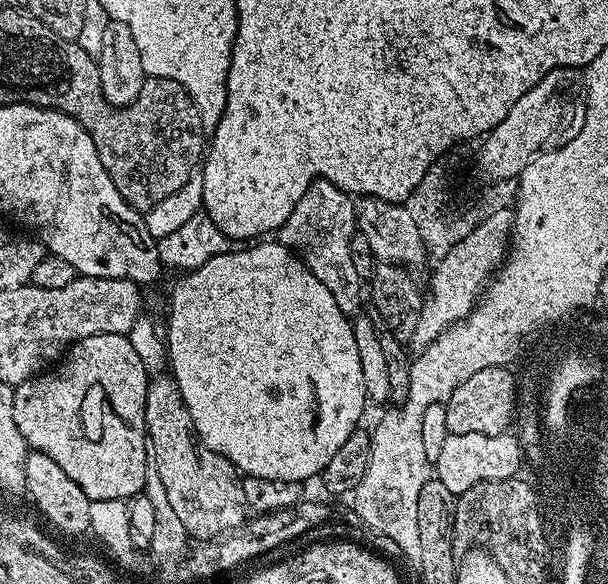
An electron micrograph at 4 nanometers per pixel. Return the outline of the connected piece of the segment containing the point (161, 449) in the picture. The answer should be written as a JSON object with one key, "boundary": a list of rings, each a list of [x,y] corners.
{"boundary":[[[169,374],[150,379],[146,390],[146,426],[152,466],[158,471],[168,493],[169,504],[195,540],[209,540],[222,532],[232,532],[248,519],[242,479],[233,463],[208,449],[198,439],[192,417],[180,397],[180,389]]]}

